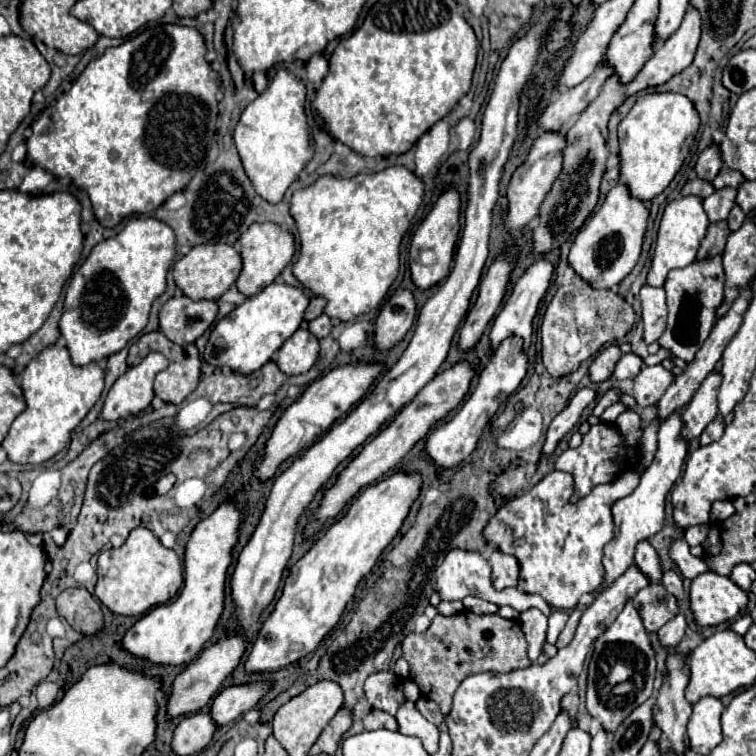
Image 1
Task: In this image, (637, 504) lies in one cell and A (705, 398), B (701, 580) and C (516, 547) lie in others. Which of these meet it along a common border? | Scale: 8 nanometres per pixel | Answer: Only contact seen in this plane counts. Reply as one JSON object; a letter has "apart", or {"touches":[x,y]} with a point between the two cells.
{"A":{"touches":[681,426]},"B":"apart","C":{"touches":[613,527]}}

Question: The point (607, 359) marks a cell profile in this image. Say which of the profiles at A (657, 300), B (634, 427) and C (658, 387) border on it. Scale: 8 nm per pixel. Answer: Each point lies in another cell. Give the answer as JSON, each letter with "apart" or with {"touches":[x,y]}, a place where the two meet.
{"A":"apart","B":"apart","C":"apart"}

